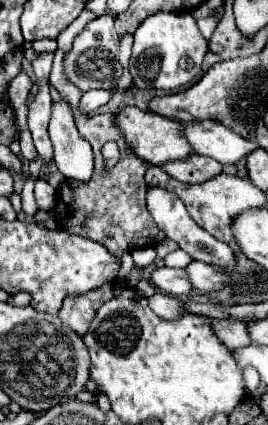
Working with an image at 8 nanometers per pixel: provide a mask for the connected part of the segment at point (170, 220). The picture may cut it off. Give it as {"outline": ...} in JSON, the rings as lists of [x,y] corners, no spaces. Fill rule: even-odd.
{"outline":[[[149,185],[147,187],[147,209],[153,215],[153,219],[159,225],[159,229],[171,241],[175,241],[183,251],[187,251],[193,259],[203,261],[203,263],[209,263],[213,267],[227,269],[227,271],[233,271],[235,269],[237,263],[235,263],[235,255],[233,255],[231,247],[227,243],[223,243],[223,241],[217,241],[213,235],[209,235],[205,229],[201,229],[197,223],[193,223],[193,219],[189,217],[183,201],[175,193],[165,191],[161,187],[155,187],[155,185]]]}

